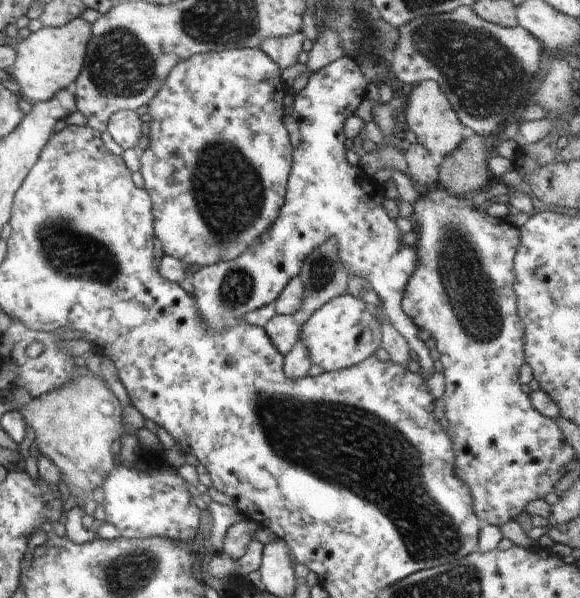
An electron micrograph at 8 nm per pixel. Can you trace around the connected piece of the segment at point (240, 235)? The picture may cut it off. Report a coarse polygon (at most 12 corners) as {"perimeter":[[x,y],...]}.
{"perimeter":[[260,49],[192,55],[139,152],[164,255],[207,267],[285,201],[290,91]]}

